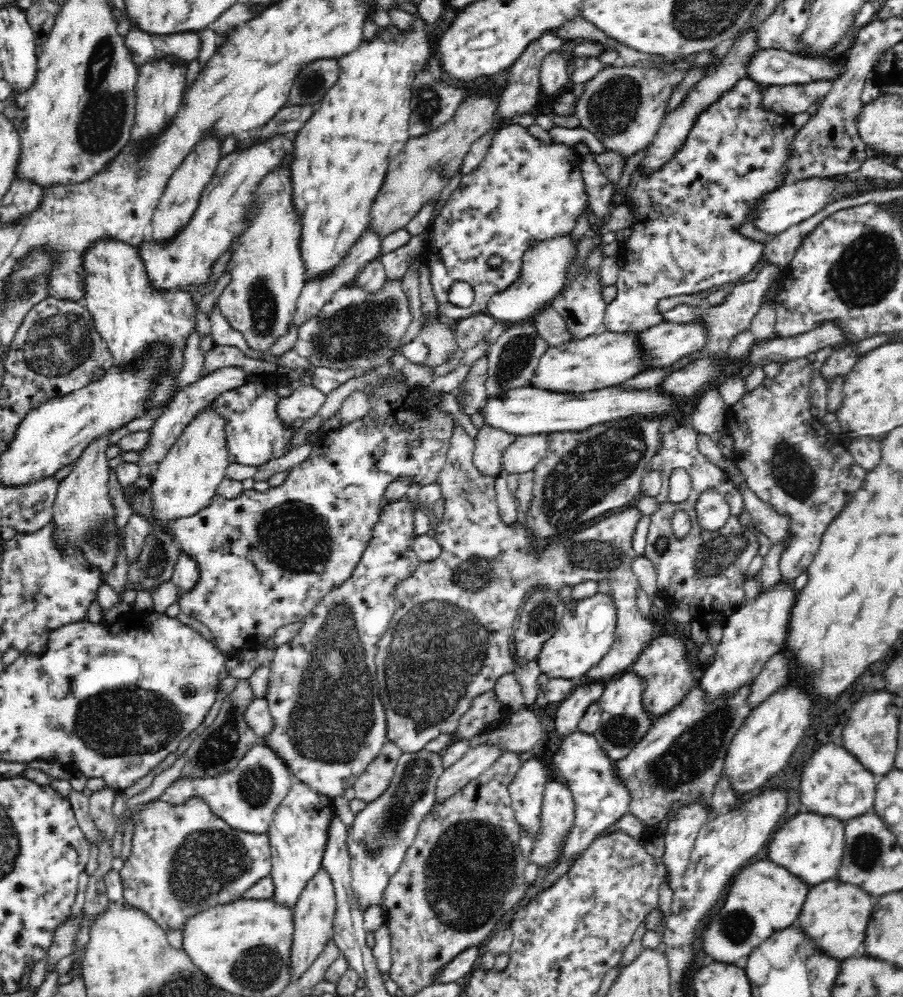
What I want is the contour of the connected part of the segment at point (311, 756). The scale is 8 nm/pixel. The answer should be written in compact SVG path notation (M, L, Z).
M406 496L403 499L387 504L382 507L379 520L374 525L373 535L368 545L368 548L364 551L361 561L356 568L353 570L352 576L348 578L342 585L337 586L334 590L331 590L322 601L319 602L318 606L312 609L311 613L303 620L303 629L290 641L282 642L281 646L274 648L274 659L269 664L270 674L268 674L268 688L266 688L266 694L264 699L268 703L268 713L272 715L272 730L270 734L262 736L262 742L266 743L278 758L284 761L284 764L294 778L306 783L312 790L317 793L326 795L329 798L339 797L344 794L346 788L353 786L358 778L364 771L366 766L378 756L381 752L381 748L388 742L387 738L387 716L385 713L384 703L381 701L379 696L377 682L377 668L375 663L375 657L377 654L378 641L381 636L388 630L392 617L396 610L395 601L395 590L396 585L402 582L405 578L412 576L420 561L416 556L416 553L410 550L412 545L412 519L413 512L412 507L417 510L416 501L412 504Z

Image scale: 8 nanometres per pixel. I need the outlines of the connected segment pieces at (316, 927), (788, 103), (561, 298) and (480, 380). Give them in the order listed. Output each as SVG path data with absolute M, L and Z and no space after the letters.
M321 866L300 894L293 908L296 928L294 928L290 958L291 975L294 981L297 980L298 976L304 974L304 970L308 970L308 967L312 966L312 963L320 956L320 952L324 950L326 942L330 938L330 932L333 930L337 906L336 887L334 887L328 871L324 869L324 866Z
M830 81L809 82L805 85L766 86L762 92L762 107L791 117L806 112L808 107L820 103L832 88Z
M604 243L588 250L584 262L580 264L576 280L568 286L567 290L560 291L550 302L550 306L556 309L566 321L568 330L573 334L575 340L606 331L606 325L604 325L606 302L602 299L603 282L601 281L601 266L604 260L602 248L604 248Z
M485 356L479 358L470 367L470 374L464 382L458 386L458 404L462 413L468 416L475 415L487 402L486 380L488 380L488 359Z

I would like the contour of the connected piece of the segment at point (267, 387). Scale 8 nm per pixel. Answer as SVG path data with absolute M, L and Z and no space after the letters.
M281 374L256 376L240 387L222 392L208 408L213 408L225 423L225 442L228 462L246 466L260 466L273 458L284 456L292 448L296 429L286 425L280 418L280 398L276 386L282 385Z

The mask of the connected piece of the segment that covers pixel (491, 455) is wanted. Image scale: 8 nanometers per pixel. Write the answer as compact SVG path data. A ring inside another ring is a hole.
M484 425L478 432L475 442L473 463L486 475L500 475L500 456L516 442L518 436Z

